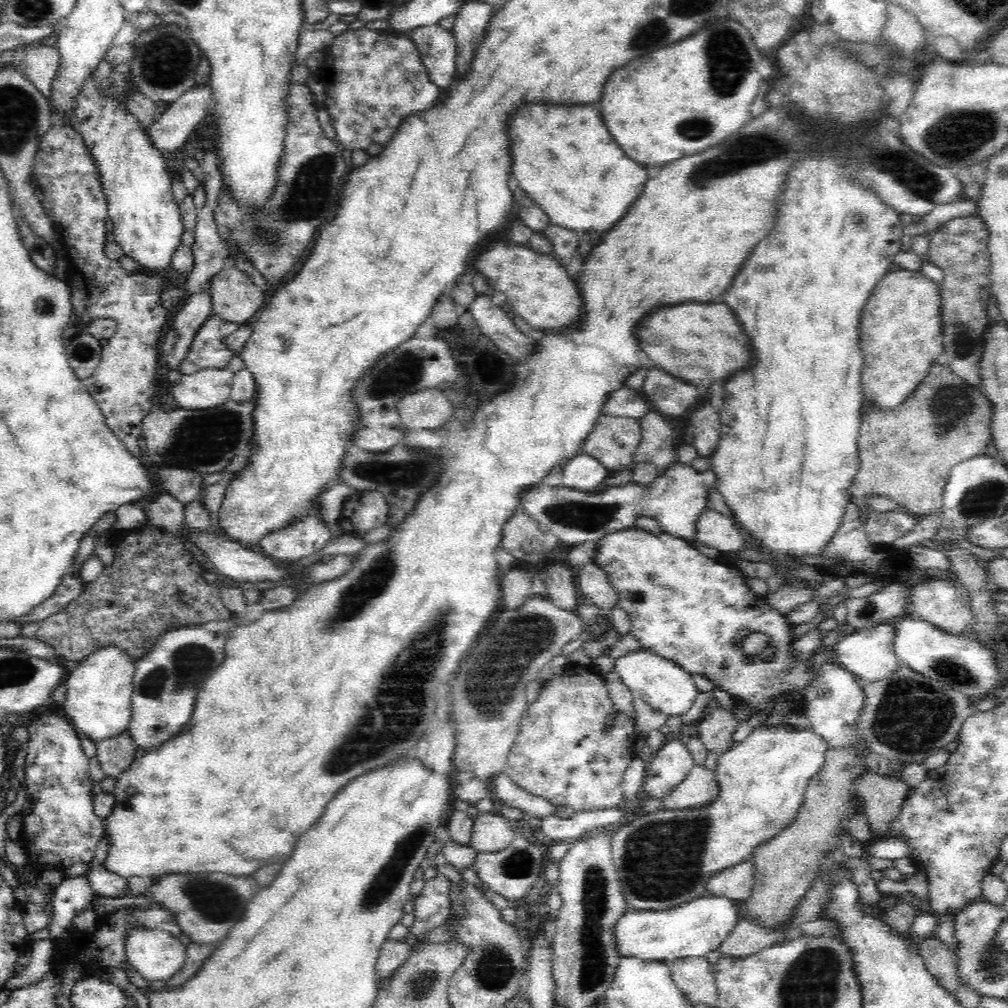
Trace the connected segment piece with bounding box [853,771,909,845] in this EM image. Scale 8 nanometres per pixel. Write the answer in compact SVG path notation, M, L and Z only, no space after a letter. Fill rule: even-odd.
M872 771L862 773L853 782L853 788L861 796L870 832L875 836L868 840L868 845L873 844L887 833L891 822L898 816L909 788L902 775L896 779Z

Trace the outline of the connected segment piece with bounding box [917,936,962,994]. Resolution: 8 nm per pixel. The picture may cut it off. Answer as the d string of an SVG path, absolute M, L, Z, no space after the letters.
M936 936L918 940L919 953L934 979L951 994L962 985L954 953Z

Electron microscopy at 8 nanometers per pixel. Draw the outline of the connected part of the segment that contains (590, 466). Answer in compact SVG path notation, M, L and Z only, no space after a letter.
M580 452L570 459L563 469L563 487L578 489L586 493L593 492L604 483L610 473L596 458Z

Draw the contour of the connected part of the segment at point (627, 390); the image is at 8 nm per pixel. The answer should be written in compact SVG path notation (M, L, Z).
M626 385L620 390L614 390L612 394L608 394L608 398L602 406L604 415L618 415L635 419L641 419L648 410L652 409L641 392Z

